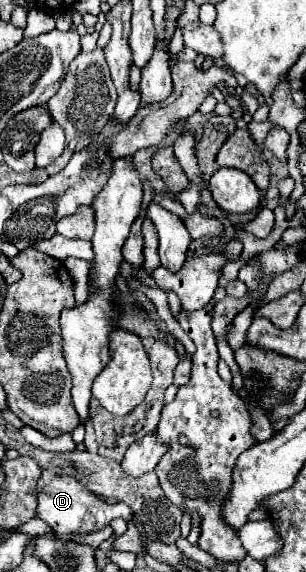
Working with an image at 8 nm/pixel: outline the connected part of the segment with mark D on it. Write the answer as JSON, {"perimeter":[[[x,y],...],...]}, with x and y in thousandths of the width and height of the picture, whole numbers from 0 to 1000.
{"perimeter":[[[141,820],[127,844],[121,844],[121,865],[127,865],[127,886],[121,886],[121,904],[141,907],[180,932],[180,939],[225,946],[239,932],[291,935],[343,918],[356,918],[363,907],[399,904],[415,914],[435,906],[435,895],[408,879],[376,879],[356,883],[343,879],[317,862],[291,858],[258,837],[239,830],[180,830],[154,820]]]}

